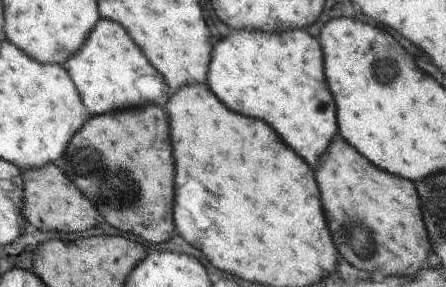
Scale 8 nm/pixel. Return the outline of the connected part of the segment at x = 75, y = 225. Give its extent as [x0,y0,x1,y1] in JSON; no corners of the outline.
[19,164,100,233]

